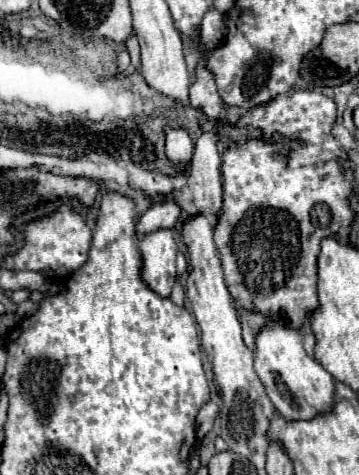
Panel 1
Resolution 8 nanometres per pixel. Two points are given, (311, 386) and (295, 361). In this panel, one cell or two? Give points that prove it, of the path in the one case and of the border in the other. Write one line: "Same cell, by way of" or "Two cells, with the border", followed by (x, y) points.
Same cell, by way of (299, 375)

